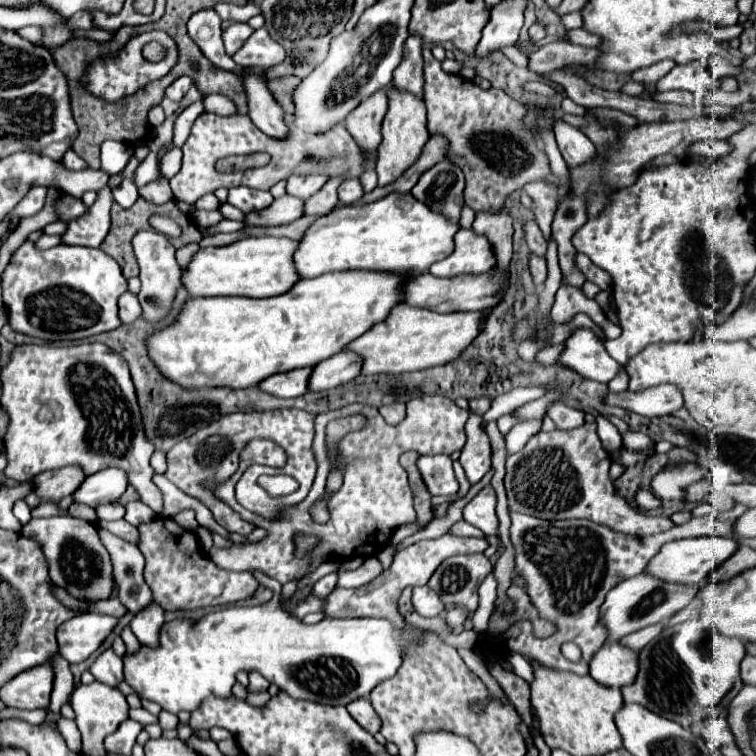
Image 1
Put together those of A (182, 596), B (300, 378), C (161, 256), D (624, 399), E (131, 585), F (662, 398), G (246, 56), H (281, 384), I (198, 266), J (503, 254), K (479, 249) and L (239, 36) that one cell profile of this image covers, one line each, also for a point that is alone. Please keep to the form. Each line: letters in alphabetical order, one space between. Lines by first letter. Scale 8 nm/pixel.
A
B H
C
D F
E
G
I
J
K
L

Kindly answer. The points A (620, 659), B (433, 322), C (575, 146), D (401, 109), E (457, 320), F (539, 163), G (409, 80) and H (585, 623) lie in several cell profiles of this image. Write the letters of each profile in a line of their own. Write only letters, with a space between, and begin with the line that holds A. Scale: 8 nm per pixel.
A
B E
C
D
F
G
H

